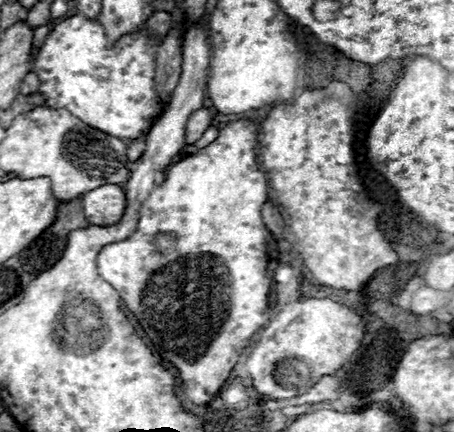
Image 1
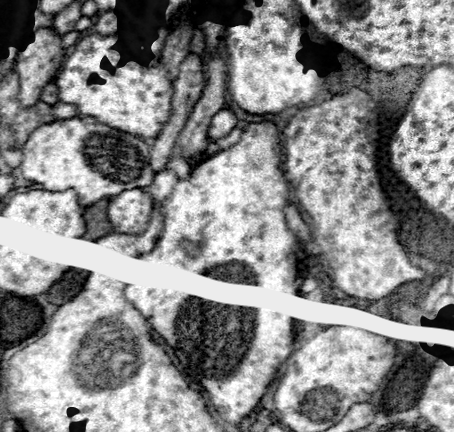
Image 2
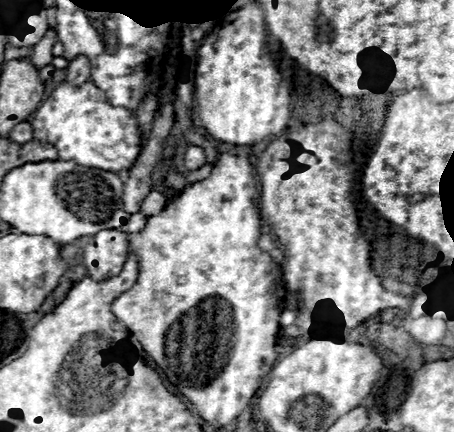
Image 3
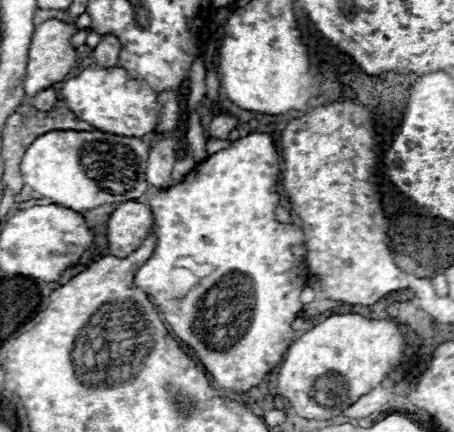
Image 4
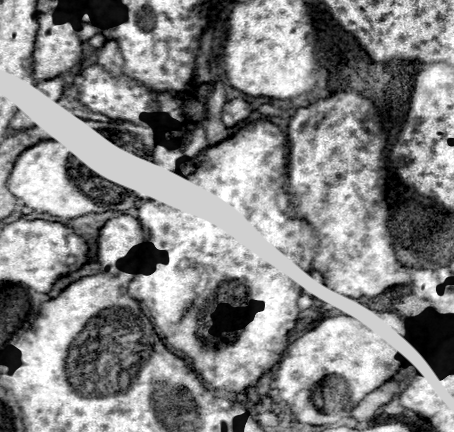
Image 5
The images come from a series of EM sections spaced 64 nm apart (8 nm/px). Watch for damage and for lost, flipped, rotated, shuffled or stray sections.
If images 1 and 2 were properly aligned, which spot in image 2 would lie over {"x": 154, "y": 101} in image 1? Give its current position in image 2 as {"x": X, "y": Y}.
{"x": 177, "y": 107}

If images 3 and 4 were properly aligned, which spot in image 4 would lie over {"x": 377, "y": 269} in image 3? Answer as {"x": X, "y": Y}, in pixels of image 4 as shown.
{"x": 398, "y": 249}

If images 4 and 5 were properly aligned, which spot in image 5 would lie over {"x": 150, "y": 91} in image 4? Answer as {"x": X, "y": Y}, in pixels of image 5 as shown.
{"x": 153, "y": 87}

